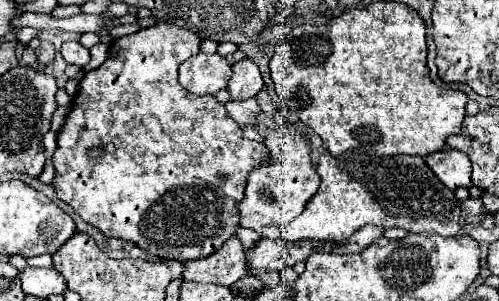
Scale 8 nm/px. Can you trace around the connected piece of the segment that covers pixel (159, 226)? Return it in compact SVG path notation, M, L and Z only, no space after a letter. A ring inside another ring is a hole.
M156 22L154 26L144 28L144 30L136 32L136 34L116 38L108 48L108 60L100 68L86 72L86 76L80 80L80 90L78 90L78 94L74 98L74 108L72 108L66 124L62 126L62 130L58 134L58 148L54 152L54 166L56 166L54 188L56 188L56 194L58 194L58 198L62 202L70 204L78 216L82 216L86 222L96 226L108 238L130 240L136 246L148 250L150 254L154 254L158 258L180 260L180 262L208 258L210 254L220 250L220 246L224 246L224 242L228 242L232 236L236 236L238 204L244 198L248 172L256 164L260 164L260 162L264 162L268 158L268 150L262 146L262 142L246 138L242 134L238 122L234 122L228 116L226 108L222 104L218 104L214 100L214 96L190 96L190 92L180 86L180 82L178 82L178 66L182 62L186 62L186 58L190 58L192 54L198 54L200 42L202 40L198 38L198 34L192 34L190 30L178 28L178 26L170 24L170 22ZM90 146L102 146L106 152L100 158L88 158L86 150Z

